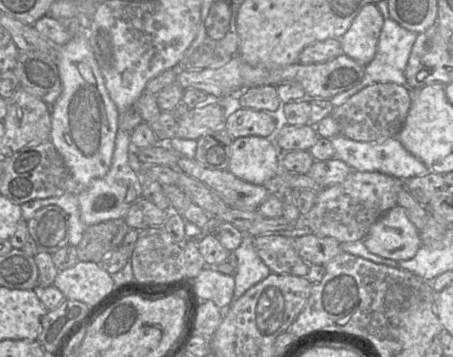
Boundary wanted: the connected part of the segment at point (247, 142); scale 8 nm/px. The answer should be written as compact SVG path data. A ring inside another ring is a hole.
M246 136L233 140L228 171L237 178L263 186L278 173L281 152L270 138Z

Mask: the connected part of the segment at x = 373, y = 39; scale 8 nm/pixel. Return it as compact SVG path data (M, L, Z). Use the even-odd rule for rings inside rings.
M366 4L340 38L344 54L361 65L370 63L376 53L384 17L376 4Z

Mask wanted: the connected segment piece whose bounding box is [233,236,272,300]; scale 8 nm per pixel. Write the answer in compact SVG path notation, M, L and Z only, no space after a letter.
M244 236L242 244L233 251L238 264L233 300L239 299L246 291L266 279L272 272L259 257L254 245L254 237Z

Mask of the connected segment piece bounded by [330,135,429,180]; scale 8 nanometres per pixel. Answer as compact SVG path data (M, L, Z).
M337 135L330 141L335 151L333 159L345 162L353 171L381 172L402 180L429 174L425 164L408 152L397 137L383 142L361 142L351 140L343 135Z

